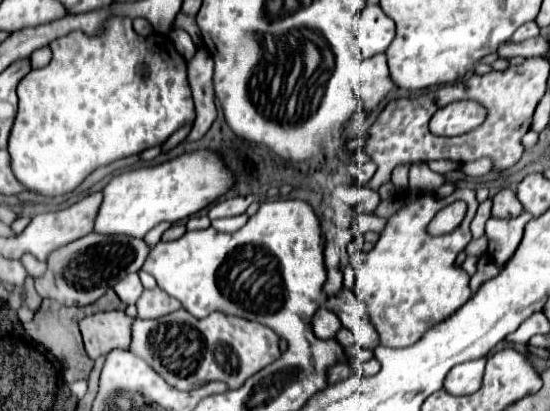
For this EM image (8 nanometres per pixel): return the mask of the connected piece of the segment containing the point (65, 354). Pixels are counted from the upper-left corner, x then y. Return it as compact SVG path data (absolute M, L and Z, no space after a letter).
M115 296L115 298L101 298L101 300L97 300L95 304L89 304L89 306L83 306L83 308L67 308L67 306L61 306L61 304L57 304L55 300L43 300L41 302L41 306L39 306L39 310L35 312L35 316L33 316L33 320L31 322L27 322L27 324L23 324L23 328L25 328L25 332L35 340L35 342L39 342L39 344L43 344L59 362L61 362L61 368L63 368L63 378L65 378L65 382L73 382L73 380L79 380L79 378L87 378L87 374L91 372L91 368L93 368L93 360L89 360L87 358L87 354L85 354L85 350L83 350L83 342L81 342L81 332L79 332L79 312L87 312L87 314L95 314L95 308L99 310L99 306L101 306L101 310L111 310L111 308L119 308L121 306L121 302L119 302L119 298Z

